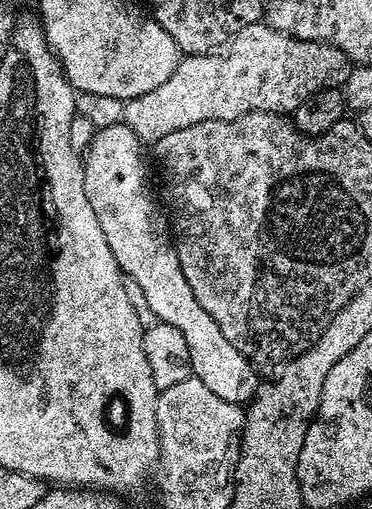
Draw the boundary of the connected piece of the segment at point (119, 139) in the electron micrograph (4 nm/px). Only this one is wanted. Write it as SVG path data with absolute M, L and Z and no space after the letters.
M117 120L102 130L100 127L83 154L87 200L91 200L95 216L99 216L99 228L103 228L103 236L107 236L107 245L121 273L143 288L154 319L183 332L183 340L187 340L187 349L191 351L193 377L203 380L215 396L223 396L223 400L248 404L259 389L258 367L219 332L219 324L215 324L207 308L195 300L195 292L191 292L191 284L179 264L171 223L154 187L153 190L149 187L149 170L141 149L141 139L124 121Z

